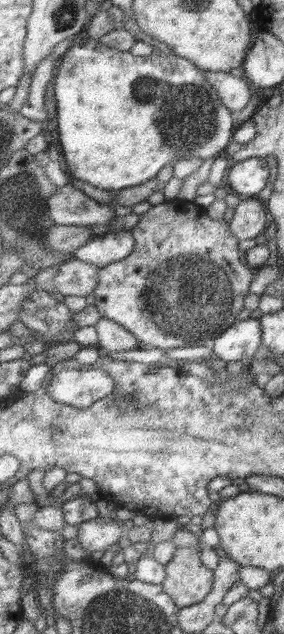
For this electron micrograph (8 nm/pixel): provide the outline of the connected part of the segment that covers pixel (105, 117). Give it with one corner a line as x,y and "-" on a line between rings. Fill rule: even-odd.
87,31
85,34
81,34
78,37
74,37
74,44
72,44
72,48
70,48
69,52
62,58
62,64
60,68
58,69
58,74
55,79
55,92
56,92
56,98
58,100
58,127
59,132
61,134
60,138
62,141
62,146
65,151
65,157
67,158
67,164
69,165
70,172
69,174
76,179
80,179
85,181
86,183
90,183
91,185
98,187
102,190
108,190
112,193
115,193
117,191
124,190
125,188
132,188
132,186
140,186
140,184
144,184
144,182
148,182
148,180
152,180
152,178
156,178
156,176
159,176
159,174
168,166
168,164
178,164
180,160
186,160
186,158
217,158
218,156
224,155
224,150
226,149
226,146
230,144
233,138
233,132
236,130
235,124
233,123
235,121
235,114
222,103
222,99
218,97
218,91
214,89
214,85
206,79
207,72
205,70
202,70
198,67
198,64
195,64
192,60
189,60
188,58
184,58
182,56
179,56
178,54
165,54
163,49
161,50
155,50
154,53
152,53
151,56
136,56
136,54
132,54
132,52
125,52
123,50
120,50
120,48
114,48
112,46
106,46
104,42
102,42
101,39
94,38
91,36
90,32

